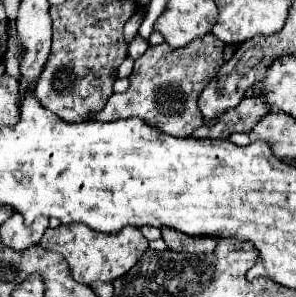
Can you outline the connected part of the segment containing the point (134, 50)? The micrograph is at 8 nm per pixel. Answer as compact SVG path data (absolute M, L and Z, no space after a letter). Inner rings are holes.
M136 37L130 45L128 45L128 57L132 61L136 61L138 57L142 57L142 53L148 49L148 43L142 39L142 37Z

